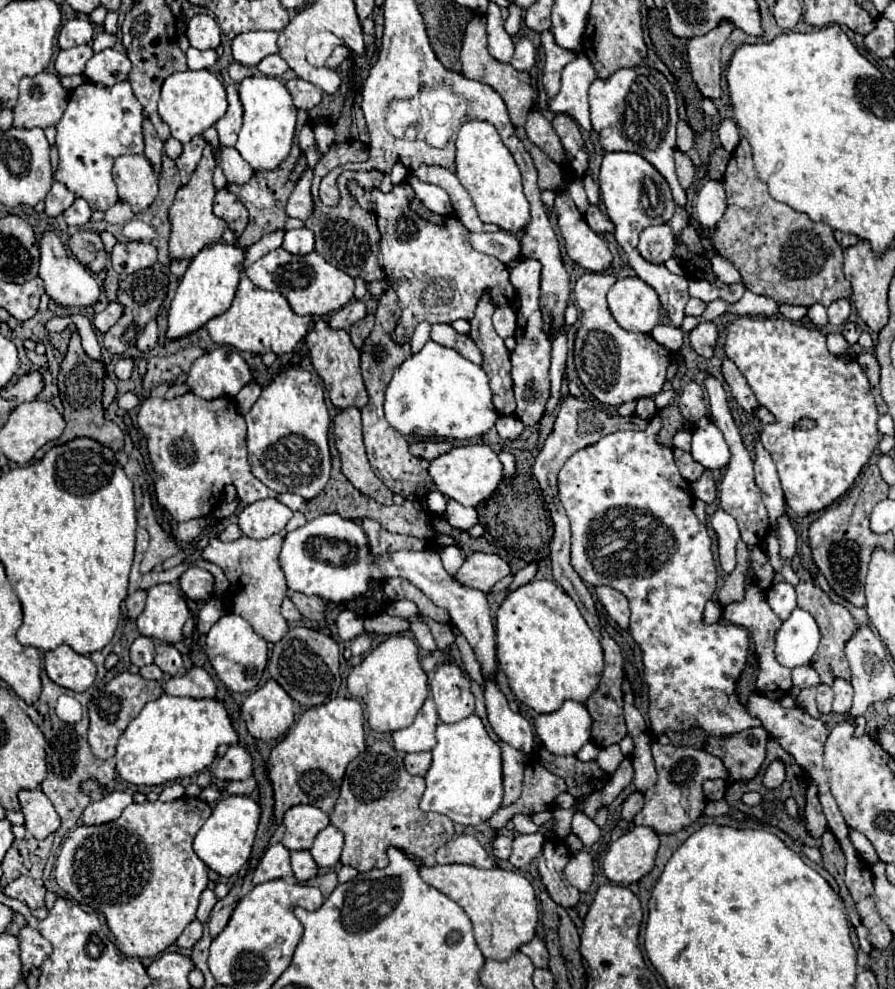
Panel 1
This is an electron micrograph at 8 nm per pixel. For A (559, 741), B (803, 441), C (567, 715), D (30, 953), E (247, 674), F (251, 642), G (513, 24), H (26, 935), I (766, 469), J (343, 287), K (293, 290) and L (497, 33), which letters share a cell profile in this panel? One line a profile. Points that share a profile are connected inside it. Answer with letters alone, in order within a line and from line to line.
A C
B
D H
E F
G
I
J K
L

